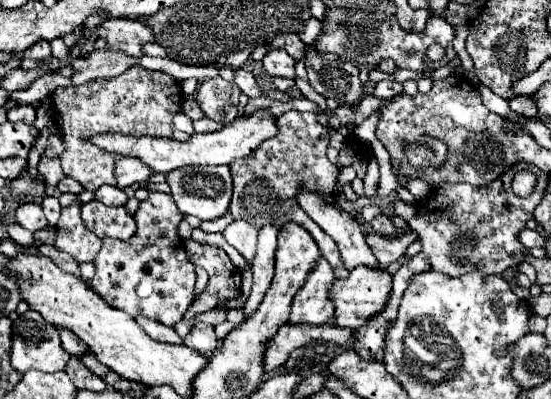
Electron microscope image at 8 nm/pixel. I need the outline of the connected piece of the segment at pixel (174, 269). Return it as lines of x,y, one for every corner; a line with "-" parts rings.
149,189
149,197
139,203
135,213
135,235
127,241
103,239
101,251
93,261
97,271
93,279
89,279
91,289
111,307
121,309
131,317
145,315
167,327
181,321
183,313
193,303
195,287
195,265
187,259
183,241
177,235
181,219
183,215
179,215
169,193

